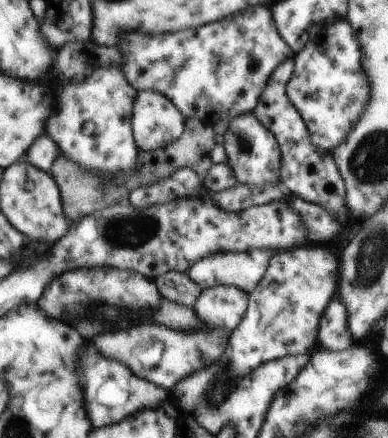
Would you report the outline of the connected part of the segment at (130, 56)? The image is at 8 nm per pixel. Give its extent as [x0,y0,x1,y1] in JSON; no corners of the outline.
[116,4,292,125]

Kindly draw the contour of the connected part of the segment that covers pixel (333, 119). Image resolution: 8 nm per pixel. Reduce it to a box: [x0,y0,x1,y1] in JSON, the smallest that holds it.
[287,20,370,152]

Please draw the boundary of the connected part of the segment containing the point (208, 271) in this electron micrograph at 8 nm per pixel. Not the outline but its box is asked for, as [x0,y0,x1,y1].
[185,248,270,293]

